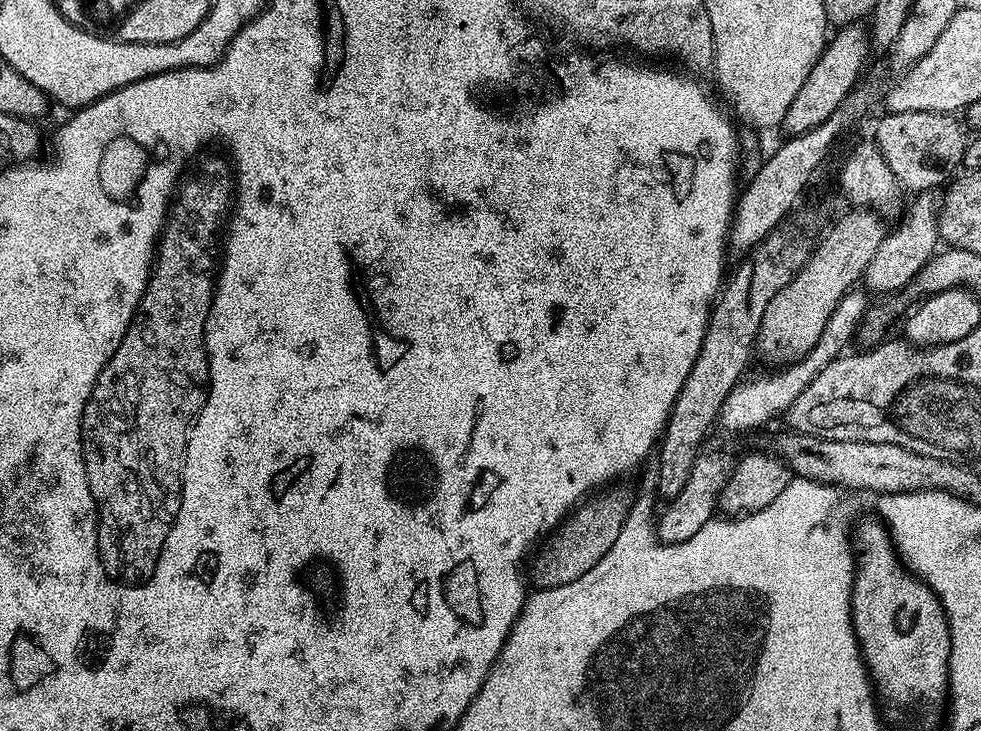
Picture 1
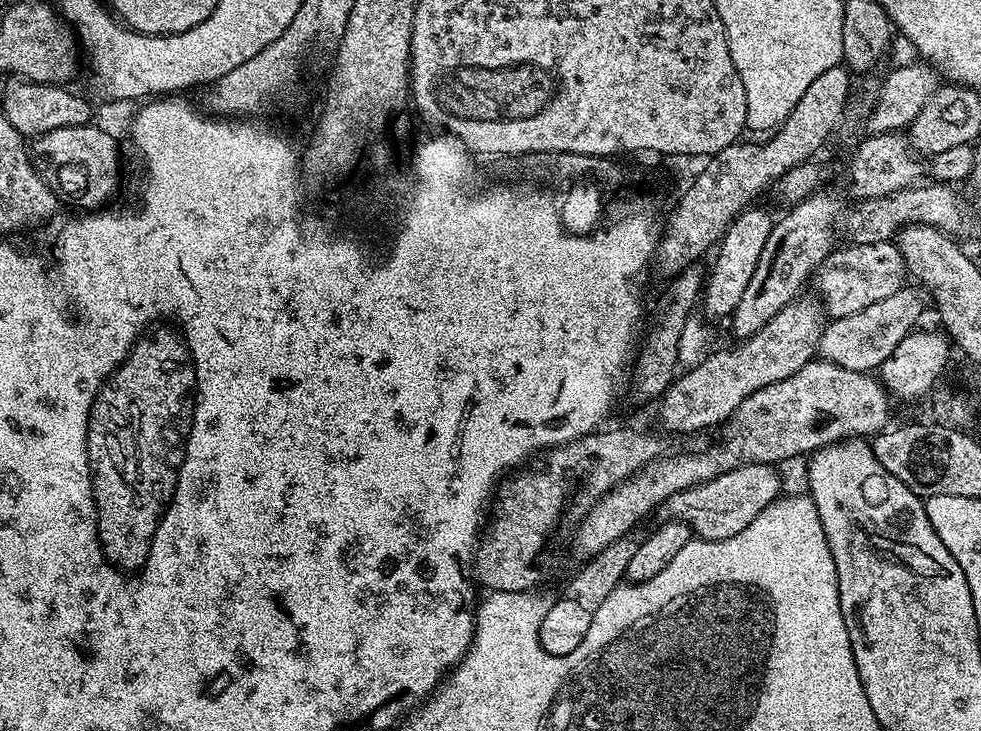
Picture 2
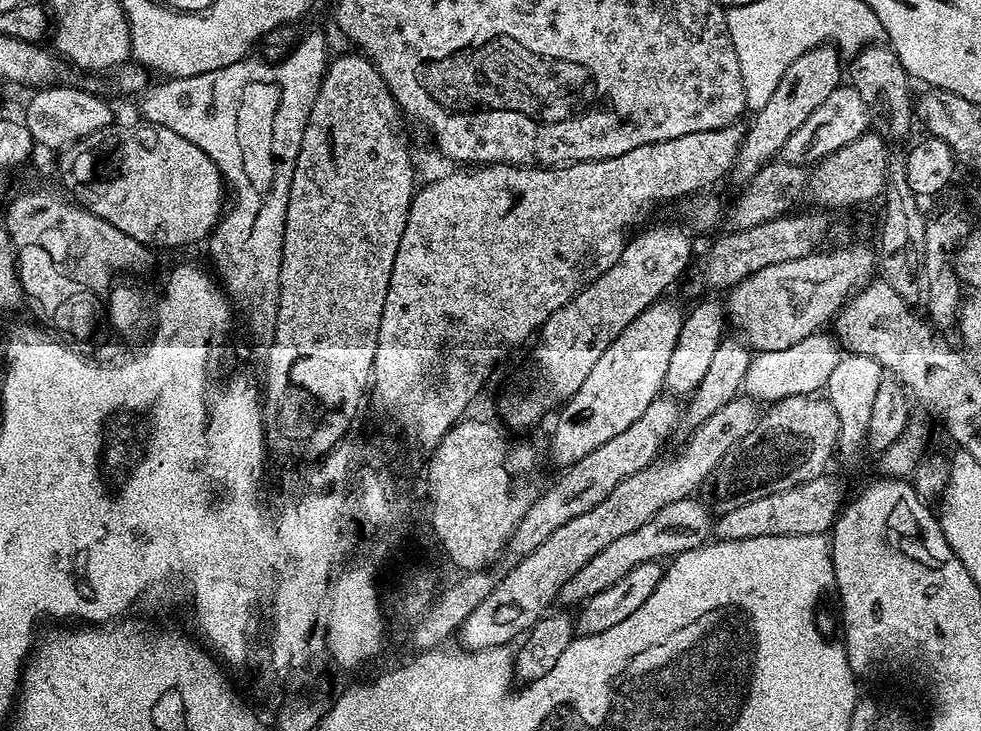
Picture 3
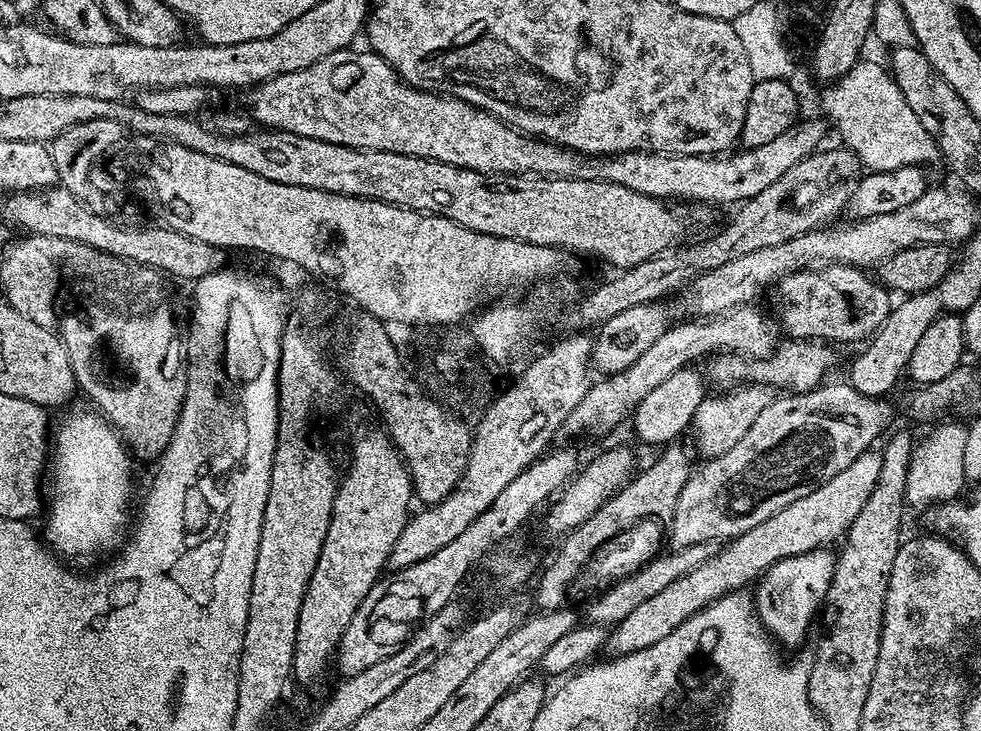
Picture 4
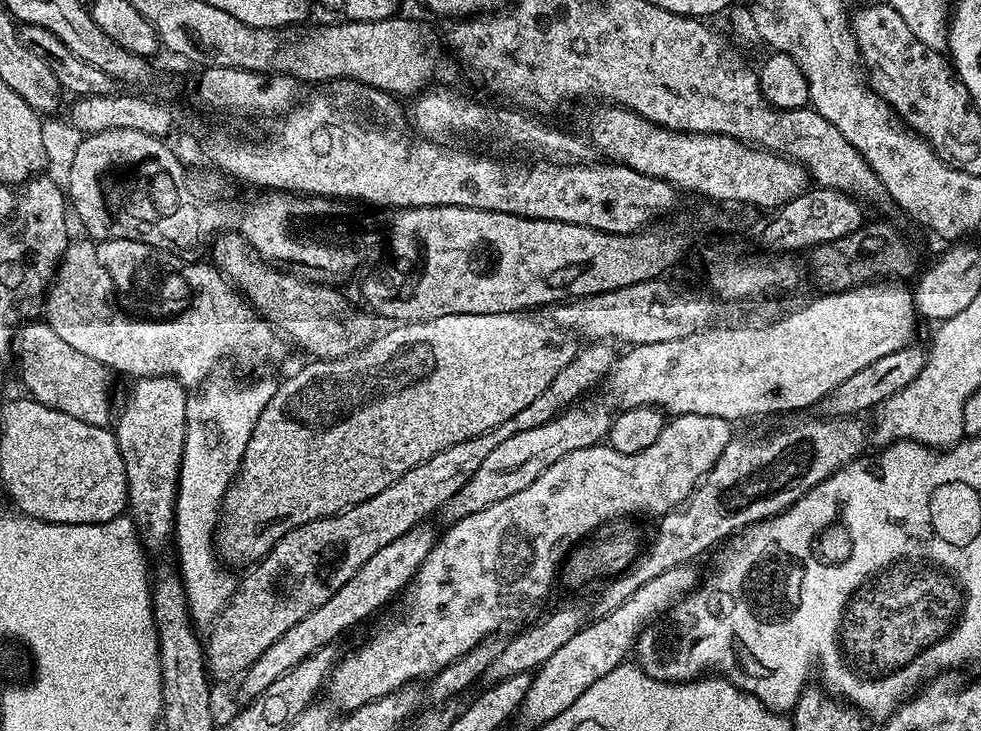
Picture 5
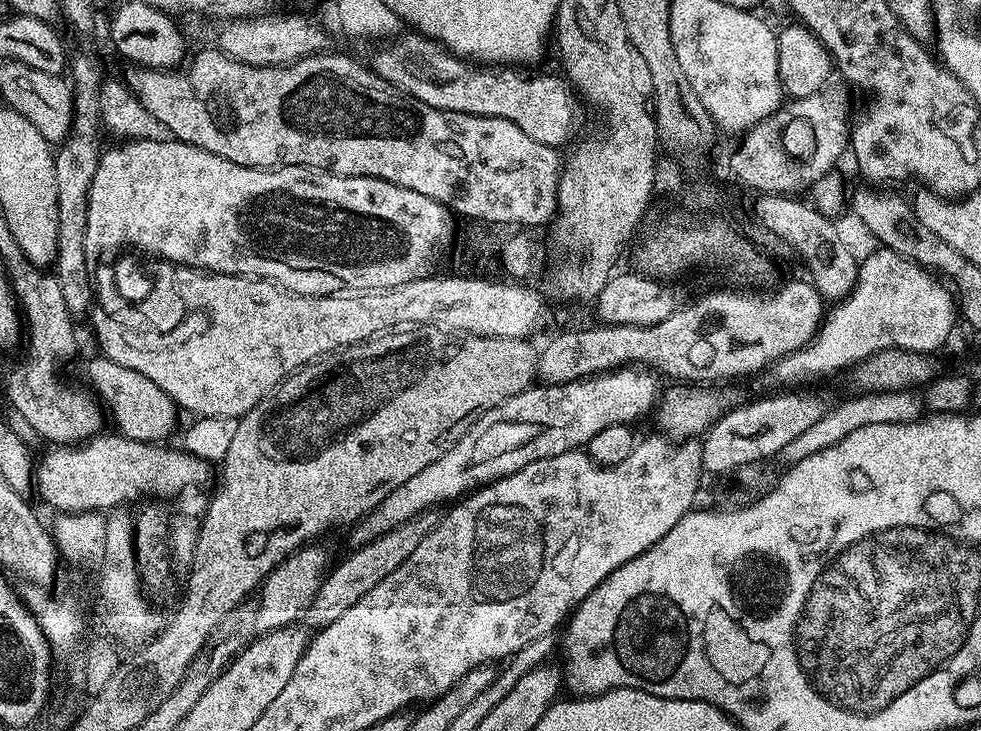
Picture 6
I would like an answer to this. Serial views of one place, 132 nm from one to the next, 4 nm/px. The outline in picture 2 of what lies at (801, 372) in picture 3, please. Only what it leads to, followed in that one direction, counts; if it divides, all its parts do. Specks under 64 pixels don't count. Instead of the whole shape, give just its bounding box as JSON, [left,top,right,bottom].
[817,284,930,373]

